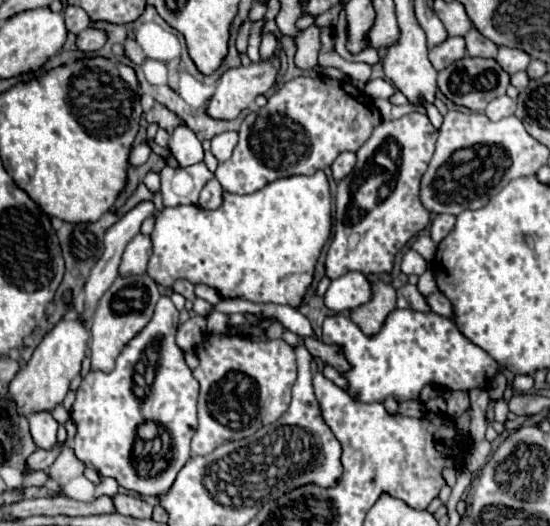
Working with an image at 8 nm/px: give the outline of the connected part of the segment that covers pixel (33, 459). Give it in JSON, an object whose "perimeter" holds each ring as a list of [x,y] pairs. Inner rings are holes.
{"perimeter":[[[57,444],[57,450],[35,450],[29,458],[27,458],[27,470],[29,472],[37,472],[37,470],[47,470],[57,454],[61,452],[61,444]]]}

